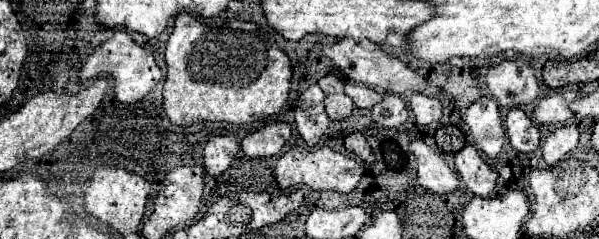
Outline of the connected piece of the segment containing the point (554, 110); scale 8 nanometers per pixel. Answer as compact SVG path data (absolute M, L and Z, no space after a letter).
M560 90L556 94L544 96L534 108L534 118L540 124L564 124L572 118L572 112L568 108L572 100L576 100L576 92L572 90Z

